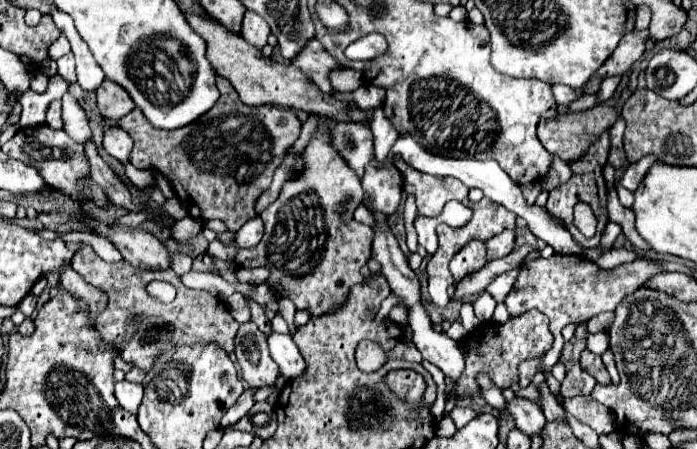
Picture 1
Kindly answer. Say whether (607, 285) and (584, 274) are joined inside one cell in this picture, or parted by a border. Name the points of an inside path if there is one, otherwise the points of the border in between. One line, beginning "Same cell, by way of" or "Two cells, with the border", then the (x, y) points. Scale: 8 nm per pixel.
Same cell, by way of (597, 279)

